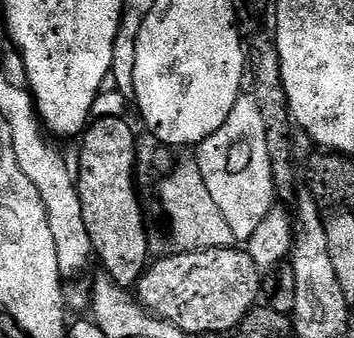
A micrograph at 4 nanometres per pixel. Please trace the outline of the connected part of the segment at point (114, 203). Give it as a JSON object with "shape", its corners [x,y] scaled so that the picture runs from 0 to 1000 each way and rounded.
{"shape":[[[359,346],[347,349],[274,349],[234,388],[232,411],[237,423],[226,432],[226,503],[212,506],[209,524],[215,533],[215,553],[220,556],[220,580],[232,592],[232,651],[243,663],[243,686],[254,686],[254,710],[260,713],[260,734],[268,760],[282,763],[282,775],[294,784],[291,808],[314,822],[331,846],[353,852],[373,852],[393,837],[398,817],[407,814],[410,799],[424,784],[424,760],[418,763],[418,680],[407,672],[407,621],[395,612],[395,586],[384,577],[384,538],[373,530],[373,512],[384,503],[384,396],[373,388],[373,373],[362,364]]]}

